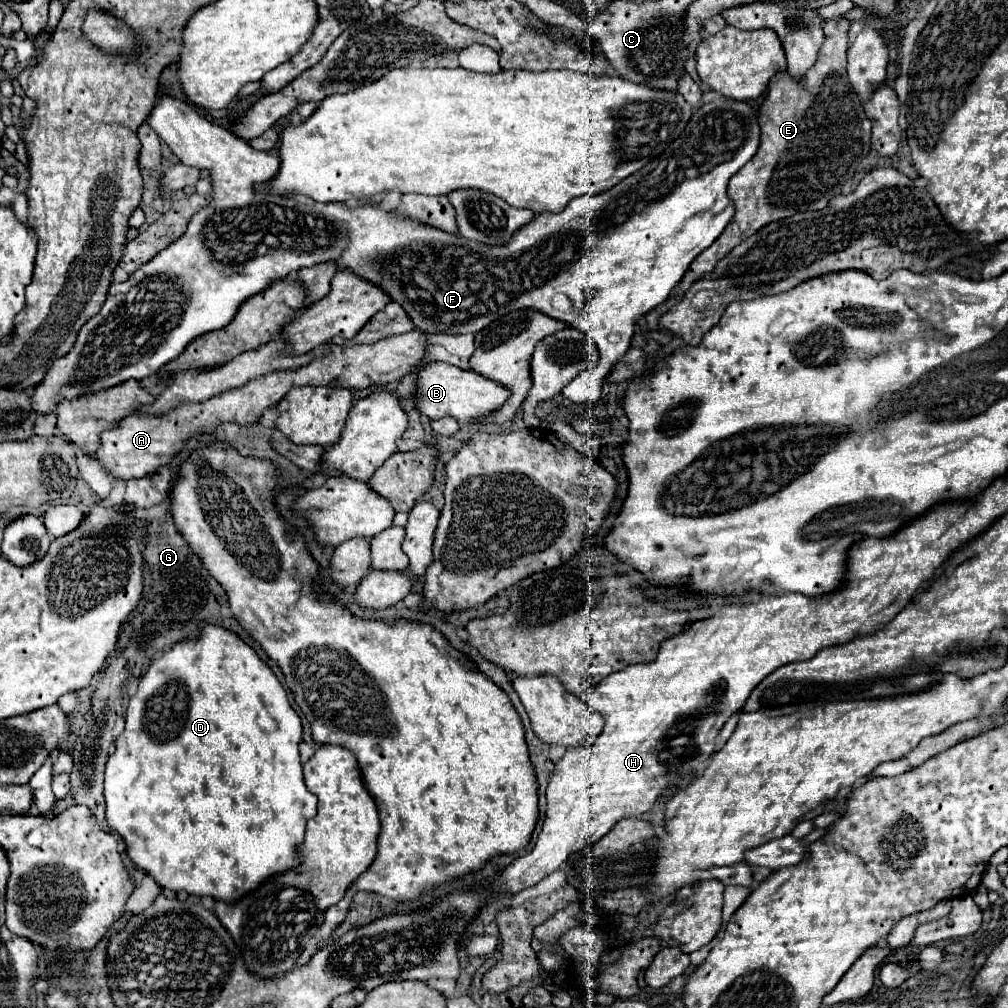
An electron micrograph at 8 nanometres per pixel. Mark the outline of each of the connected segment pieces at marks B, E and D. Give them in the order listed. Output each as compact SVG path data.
M424 363L418 371L416 379L416 409L426 415L428 419L442 419L452 415L458 421L474 421L480 415L494 413L504 401L508 399L508 391L504 387L498 387L494 381L488 381L486 377L478 377L474 371L464 371L448 363Z
M826 19L822 23L826 41L820 49L820 55L810 67L802 79L794 79L788 71L778 71L768 87L766 101L760 109L760 125L762 125L762 137L760 137L760 149L752 161L748 161L732 179L728 187L728 195L732 197L736 205L736 213L724 233L710 245L706 251L702 251L690 265L688 273L678 283L678 293L684 295L692 283L700 281L706 273L714 271L716 263L726 257L728 251L732 251L736 245L740 245L744 239L754 235L758 229L772 221L780 221L786 217L792 217L800 211L820 211L828 205L828 201L836 195L840 195L842 185L852 179L862 159L870 153L870 131L872 123L866 117L862 103L858 95L854 93L848 77L846 77L846 49L848 49L848 27L850 21L840 19Z
M206 625L202 629L202 635L198 641L184 641L184 643L176 643L170 651L166 651L160 659L152 661L150 669L144 673L144 677L140 679L138 683L138 691L136 695L130 697L130 705L128 705L128 713L126 713L126 729L124 733L116 739L116 751L112 753L112 757L108 759L106 763L106 779L104 779L104 797L106 797L106 821L110 825L112 831L116 831L124 843L126 843L126 853L130 857L130 861L134 863L136 869L148 873L162 889L170 889L174 893L180 893L180 891L186 891L188 895L196 895L196 897L212 897L216 901L226 901L226 903L236 903L240 897L252 893L256 887L260 887L264 881L268 881L270 877L278 875L278 873L286 873L288 869L296 869L300 863L302 863L302 857L298 855L298 849L300 849L300 843L304 843L304 833L306 833L306 821L310 817L316 815L316 795L308 791L306 783L304 783L304 777L302 777L302 765L300 765L300 753L298 753L298 745L300 745L300 739L302 739L302 721L300 717L296 715L296 711L290 707L288 703L288 697L286 697L286 691L284 687L280 685L280 681L276 679L276 675L272 673L272 669L254 653L252 647L248 647L238 635L234 635L232 631L228 629L222 629L218 625Z

